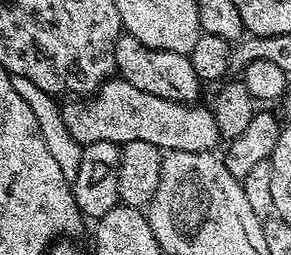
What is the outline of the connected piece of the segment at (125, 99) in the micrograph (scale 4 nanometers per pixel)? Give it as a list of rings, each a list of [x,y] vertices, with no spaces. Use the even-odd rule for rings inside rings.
[[[108,79],[104,81],[103,86],[99,88],[98,91],[90,99],[71,99],[62,106],[63,122],[65,127],[69,127],[69,135],[73,135],[73,139],[81,146],[92,145],[98,141],[108,141],[117,146],[122,146],[125,143],[133,143],[134,141],[140,141],[141,143],[153,143],[159,150],[179,150],[179,151],[189,151],[189,152],[205,152],[214,150],[215,144],[220,144],[221,138],[219,136],[219,128],[215,122],[215,114],[210,108],[207,109],[203,106],[203,103],[191,103],[187,104],[181,101],[170,101],[169,99],[161,99],[157,95],[149,95],[149,91],[141,91],[141,87],[133,87],[133,83],[122,79]]]

